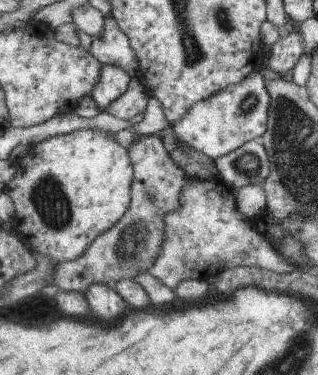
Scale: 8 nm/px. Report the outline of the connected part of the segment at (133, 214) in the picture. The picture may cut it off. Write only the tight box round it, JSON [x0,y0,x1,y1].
[47,133,189,293]

